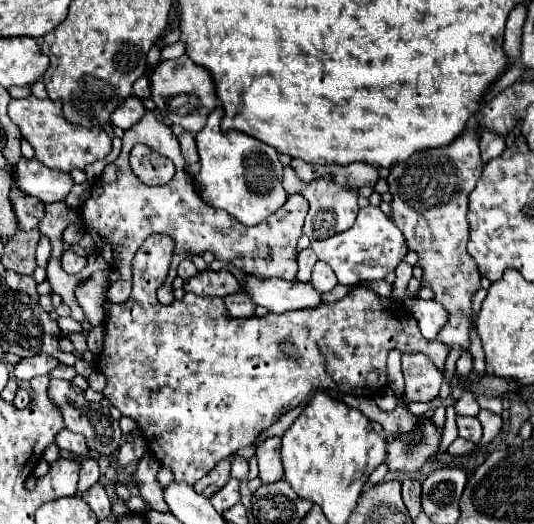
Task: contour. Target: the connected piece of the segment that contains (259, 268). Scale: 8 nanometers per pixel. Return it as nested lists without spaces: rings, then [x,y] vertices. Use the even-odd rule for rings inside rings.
[[[145,112],[145,116],[123,134],[123,150],[121,156],[105,166],[103,170],[103,178],[99,178],[99,182],[93,186],[89,200],[83,204],[83,224],[85,230],[91,234],[91,238],[95,240],[95,250],[115,268],[121,272],[121,280],[109,286],[109,302],[111,304],[121,304],[127,300],[127,296],[131,294],[131,262],[135,252],[139,250],[139,246],[151,236],[151,234],[167,234],[173,238],[175,242],[175,252],[173,252],[173,262],[181,262],[185,260],[189,254],[203,254],[203,252],[213,252],[217,260],[229,262],[235,268],[247,272],[247,274],[255,274],[257,278],[283,278],[283,280],[295,280],[297,274],[297,260],[295,260],[295,244],[301,236],[301,228],[309,210],[309,202],[301,196],[301,194],[293,194],[287,198],[287,202],[271,216],[267,216],[259,226],[243,226],[241,222],[235,222],[235,218],[231,218],[231,214],[227,214],[225,210],[215,210],[213,206],[207,206],[197,190],[195,190],[195,180],[185,172],[185,160],[181,156],[179,150],[179,142],[177,136],[171,132],[171,128],[163,122],[159,122],[155,118],[153,112]],[[135,142],[141,142],[145,146],[149,146],[151,150],[167,156],[169,160],[173,160],[175,164],[175,176],[171,178],[171,182],[167,182],[165,186],[145,186],[131,170],[129,166],[129,152],[135,146]]]

